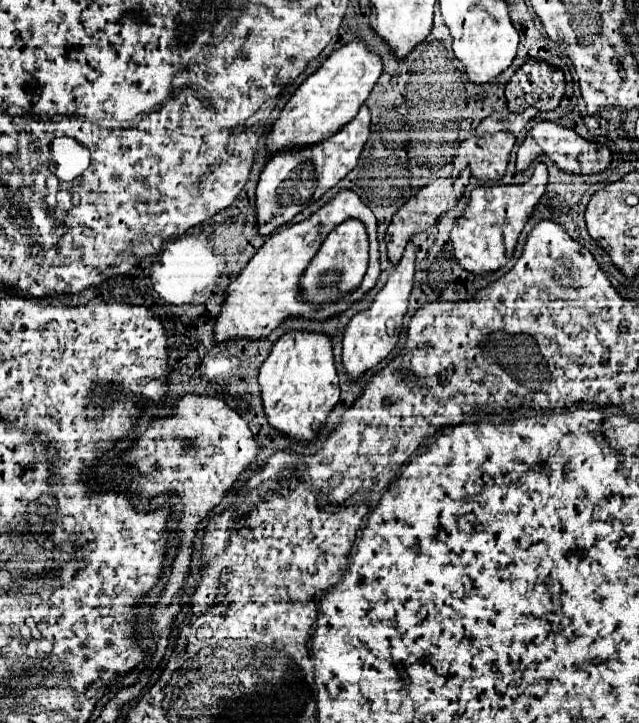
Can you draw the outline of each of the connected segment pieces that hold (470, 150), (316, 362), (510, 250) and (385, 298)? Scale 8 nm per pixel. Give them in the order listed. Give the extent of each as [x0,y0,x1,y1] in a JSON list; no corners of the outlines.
[[453,131,515,181],[259,331,339,443],[451,163,547,275],[341,245,415,381]]

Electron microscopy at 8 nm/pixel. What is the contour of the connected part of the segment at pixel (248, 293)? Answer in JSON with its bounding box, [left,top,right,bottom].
[215,191,379,343]

